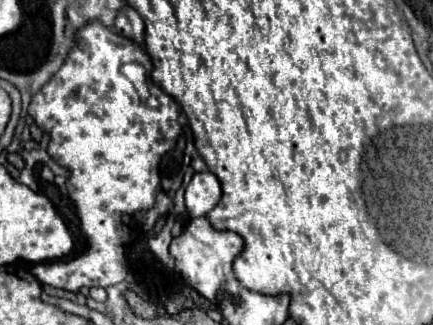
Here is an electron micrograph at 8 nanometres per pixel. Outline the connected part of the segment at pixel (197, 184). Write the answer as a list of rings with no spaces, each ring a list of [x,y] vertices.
[[[212,172],[194,174],[184,194],[186,212],[192,218],[206,216],[220,202],[220,198],[222,198],[222,188]]]

